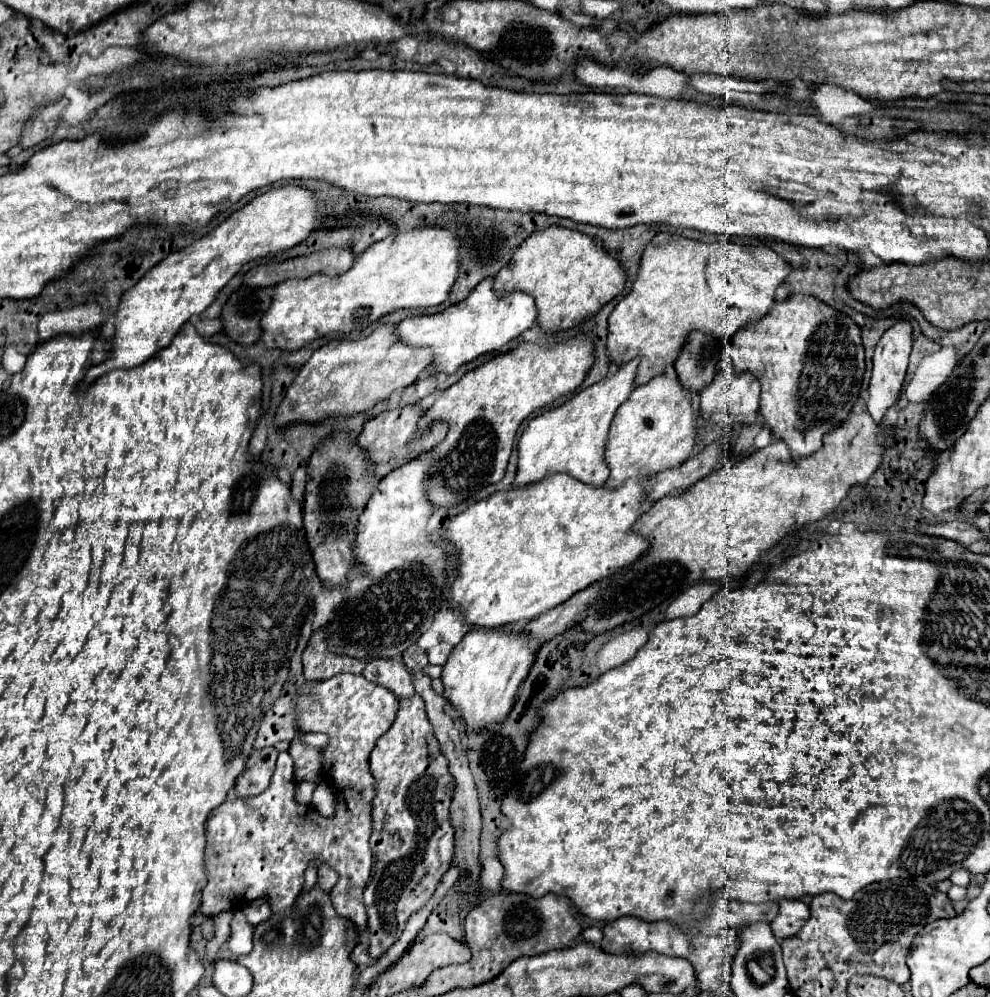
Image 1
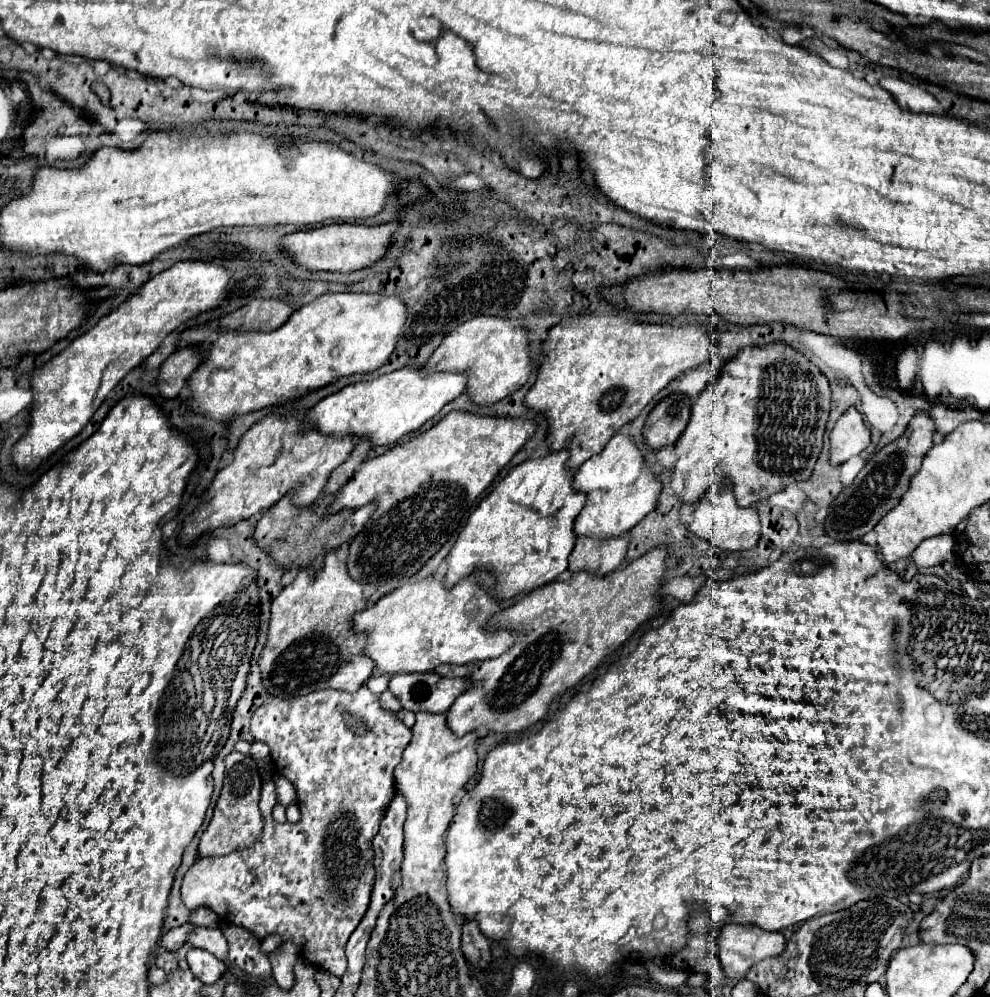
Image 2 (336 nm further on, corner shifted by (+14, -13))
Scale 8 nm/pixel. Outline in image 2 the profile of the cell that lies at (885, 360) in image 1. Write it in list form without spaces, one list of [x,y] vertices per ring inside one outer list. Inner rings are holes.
[[[849,408],[831,430],[831,448],[829,458],[833,464],[843,464],[851,456],[861,454],[871,444],[871,432],[863,420],[863,414],[855,408]]]

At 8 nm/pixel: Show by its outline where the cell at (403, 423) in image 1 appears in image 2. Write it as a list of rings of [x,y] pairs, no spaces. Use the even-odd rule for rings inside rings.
[[[285,494],[275,506],[271,506],[261,520],[255,526],[255,540],[257,544],[271,552],[271,556],[283,566],[283,568],[305,568],[313,566],[319,568],[325,550],[337,548],[345,542],[349,542],[357,532],[363,530],[367,520],[375,512],[375,502],[369,502],[367,506],[355,508],[355,510],[339,510],[329,514],[329,506],[325,504],[311,504],[311,506],[293,506],[291,494]]]

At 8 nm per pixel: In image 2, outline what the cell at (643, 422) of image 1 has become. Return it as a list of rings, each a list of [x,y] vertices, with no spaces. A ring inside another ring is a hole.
[[[621,430],[597,456],[579,466],[573,478],[573,488],[587,492],[587,502],[575,520],[575,534],[603,538],[619,536],[621,532],[627,532],[639,524],[639,520],[655,508],[663,484],[647,466],[633,436]]]

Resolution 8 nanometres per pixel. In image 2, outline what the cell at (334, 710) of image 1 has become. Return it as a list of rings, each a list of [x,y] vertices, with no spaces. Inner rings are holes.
[[[361,686],[353,694],[341,690],[315,690],[295,698],[275,696],[271,702],[261,704],[255,710],[251,734],[255,740],[269,746],[275,770],[297,788],[301,820],[297,824],[279,824],[273,820],[271,810],[277,804],[275,784],[272,780],[263,781],[259,808],[265,828],[261,838],[251,848],[231,852],[227,856],[199,856],[183,878],[183,904],[189,910],[209,908],[221,920],[247,928],[259,940],[269,934],[281,934],[285,928],[285,940],[291,938],[301,950],[307,948],[307,960],[311,964],[317,964],[317,968],[325,968],[333,976],[341,978],[347,970],[345,944],[367,910],[375,882],[371,840],[379,830],[387,804],[393,798],[395,786],[391,776],[411,740],[411,730],[397,720],[395,712],[381,706],[379,694],[373,694],[367,686]],[[341,710],[357,710],[361,718],[375,718],[375,726],[369,734],[355,736],[345,726]]]

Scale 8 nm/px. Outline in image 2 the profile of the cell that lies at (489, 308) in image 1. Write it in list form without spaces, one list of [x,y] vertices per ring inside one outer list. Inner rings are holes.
[[[409,364],[369,382],[353,382],[323,398],[313,406],[307,424],[317,426],[325,434],[357,434],[369,438],[375,446],[397,442],[401,436],[421,428],[437,416],[445,404],[455,400],[467,388],[465,372],[429,372],[421,364]]]

